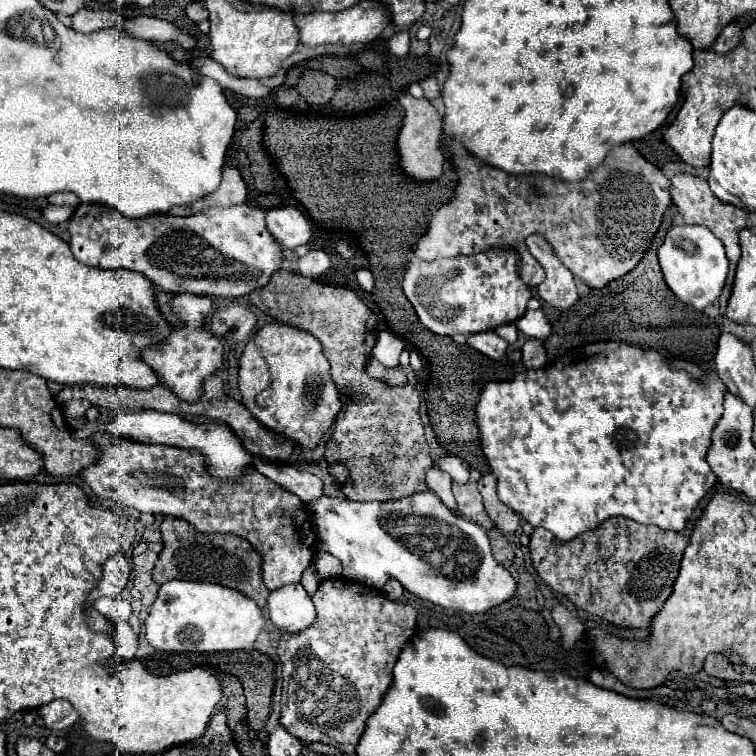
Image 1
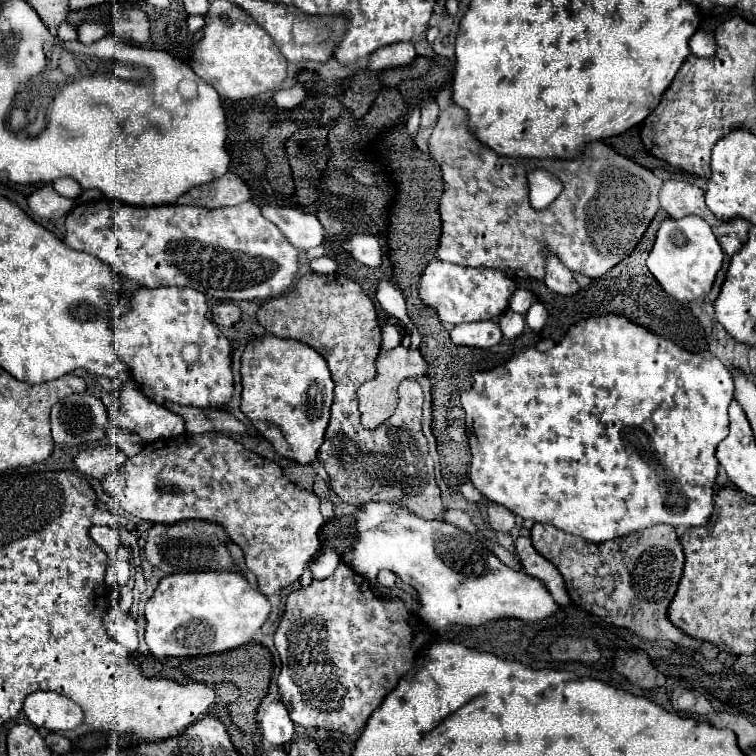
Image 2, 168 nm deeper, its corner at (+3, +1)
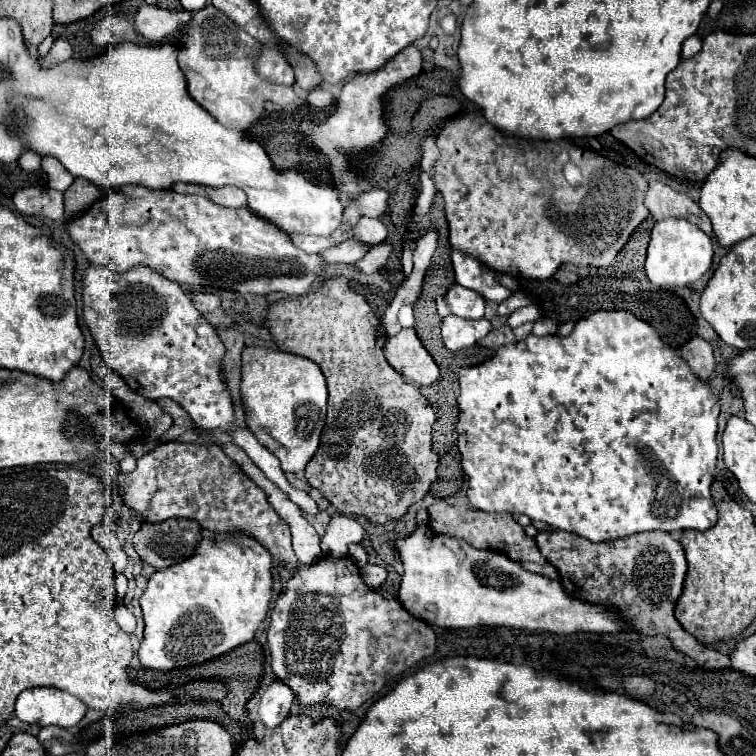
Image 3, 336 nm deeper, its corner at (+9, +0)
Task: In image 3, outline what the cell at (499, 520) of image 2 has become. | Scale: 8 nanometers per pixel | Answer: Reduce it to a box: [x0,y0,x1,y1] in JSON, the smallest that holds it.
[428,500,546,564]

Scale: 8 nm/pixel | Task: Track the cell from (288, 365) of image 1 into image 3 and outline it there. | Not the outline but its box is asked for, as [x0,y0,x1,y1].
[240,346,326,472]

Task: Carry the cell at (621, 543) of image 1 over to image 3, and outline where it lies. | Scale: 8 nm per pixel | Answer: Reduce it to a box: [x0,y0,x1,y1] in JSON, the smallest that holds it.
[536,528,730,670]

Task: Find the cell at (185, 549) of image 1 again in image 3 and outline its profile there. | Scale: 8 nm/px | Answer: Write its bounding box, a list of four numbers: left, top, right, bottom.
[134,518,200,570]

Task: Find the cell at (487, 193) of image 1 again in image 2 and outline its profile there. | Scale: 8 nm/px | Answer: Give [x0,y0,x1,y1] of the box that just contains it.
[428,105,662,279]

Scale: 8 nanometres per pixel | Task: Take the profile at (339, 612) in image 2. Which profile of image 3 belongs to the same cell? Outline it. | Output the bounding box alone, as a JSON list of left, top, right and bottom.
[268,556,424,710]

